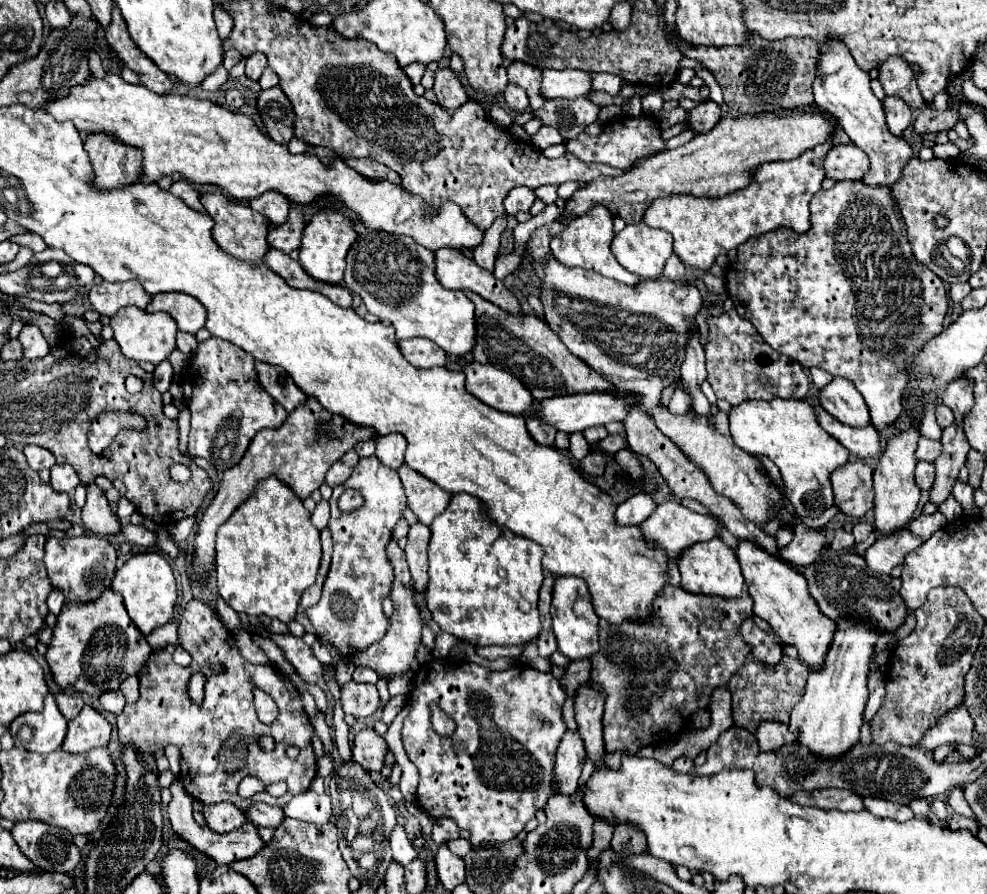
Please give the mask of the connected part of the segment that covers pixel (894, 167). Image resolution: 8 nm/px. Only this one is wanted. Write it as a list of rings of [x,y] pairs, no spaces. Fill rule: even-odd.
[[[826,40],[818,48],[820,48],[820,56],[816,62],[818,74],[812,84],[816,106],[830,112],[844,128],[844,132],[850,136],[850,140],[868,154],[870,172],[862,178],[862,182],[868,184],[870,188],[892,186],[900,178],[902,168],[914,156],[912,148],[908,146],[906,140],[896,138],[888,132],[882,102],[870,90],[870,76],[868,72],[856,66],[852,56],[848,54],[848,48],[844,48],[840,40]]]

